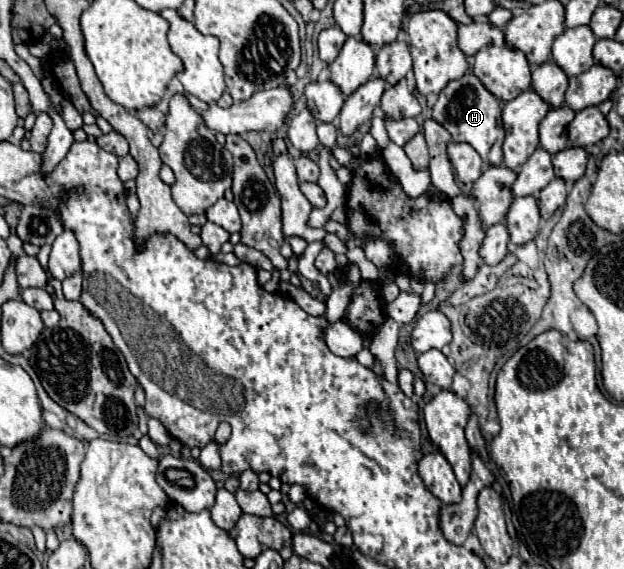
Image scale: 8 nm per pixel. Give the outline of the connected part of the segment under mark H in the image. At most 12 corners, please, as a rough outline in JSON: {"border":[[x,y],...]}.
{"border":[[467,73],[431,119],[485,165],[503,163],[501,103]]}

